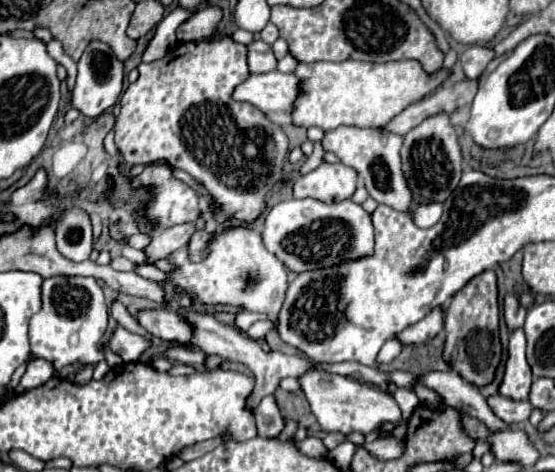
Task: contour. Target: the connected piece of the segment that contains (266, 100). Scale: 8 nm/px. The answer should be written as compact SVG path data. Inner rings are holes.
M273 70L267 74L249 74L249 78L233 90L233 100L249 102L259 110L291 112L297 94L299 80L295 74Z

